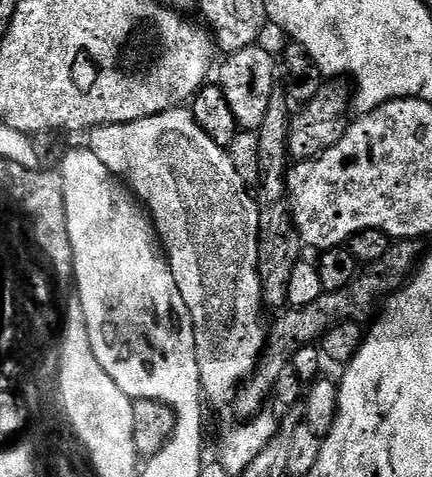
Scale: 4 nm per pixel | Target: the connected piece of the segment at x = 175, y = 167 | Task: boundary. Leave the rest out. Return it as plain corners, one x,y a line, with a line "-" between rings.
178,107
168,109
159,115
144,117
131,123
119,123
118,125
99,125
88,134
87,148
99,155
99,160
107,171
111,171
117,180
124,183
129,192
137,198
149,220
153,222
153,228
160,244
163,246
164,256
169,262
169,269
175,275
175,283
187,311
191,315
193,324
193,334
195,335
195,351
197,352
197,366
199,367
199,379
201,380
201,392
206,402
214,401
221,405
224,401
232,402
236,398
238,389
243,382
256,370
267,344
267,325
261,322
261,309
263,310
263,298
261,295
261,280
257,270
257,237
261,234
261,210
258,202
253,201
251,194
245,190
246,178
242,177
239,171
235,171
235,166
231,163
228,152
222,146
216,145
210,137
205,134
203,127
195,123
192,112
188,108

